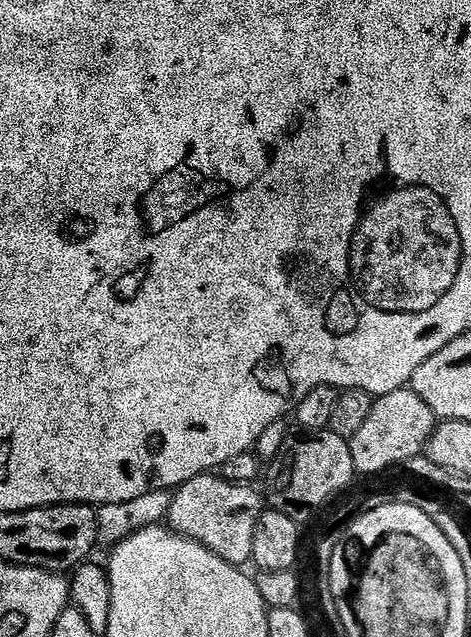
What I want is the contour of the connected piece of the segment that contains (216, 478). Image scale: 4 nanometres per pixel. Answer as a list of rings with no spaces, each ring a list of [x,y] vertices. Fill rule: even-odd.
[[[217,473],[198,475],[174,488],[170,496],[166,526],[186,539],[197,541],[221,561],[242,568],[251,563],[255,553],[255,530],[265,510],[265,499],[246,483],[230,483]]]

